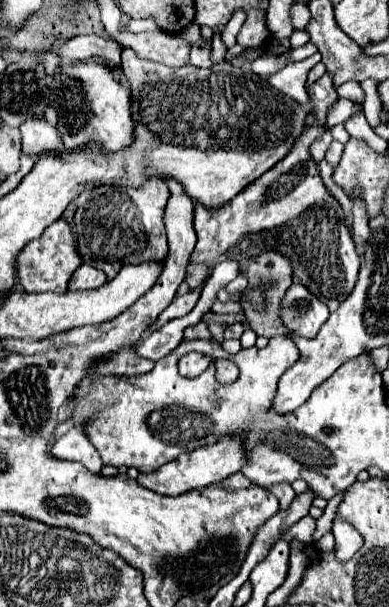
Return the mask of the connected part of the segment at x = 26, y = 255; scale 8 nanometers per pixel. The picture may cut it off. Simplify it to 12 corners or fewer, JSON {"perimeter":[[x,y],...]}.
{"perimeter":[[60,217],[16,257],[26,293],[64,293],[82,259]]}

